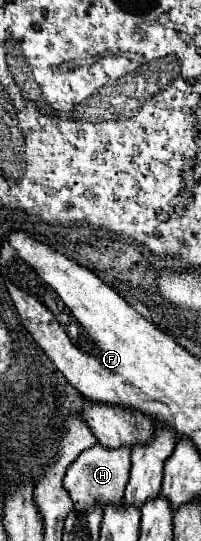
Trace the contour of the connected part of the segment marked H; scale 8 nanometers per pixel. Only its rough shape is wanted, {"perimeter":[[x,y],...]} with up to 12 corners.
{"perimeter":[[92,445],[68,467],[76,511],[120,503],[130,449]]}

